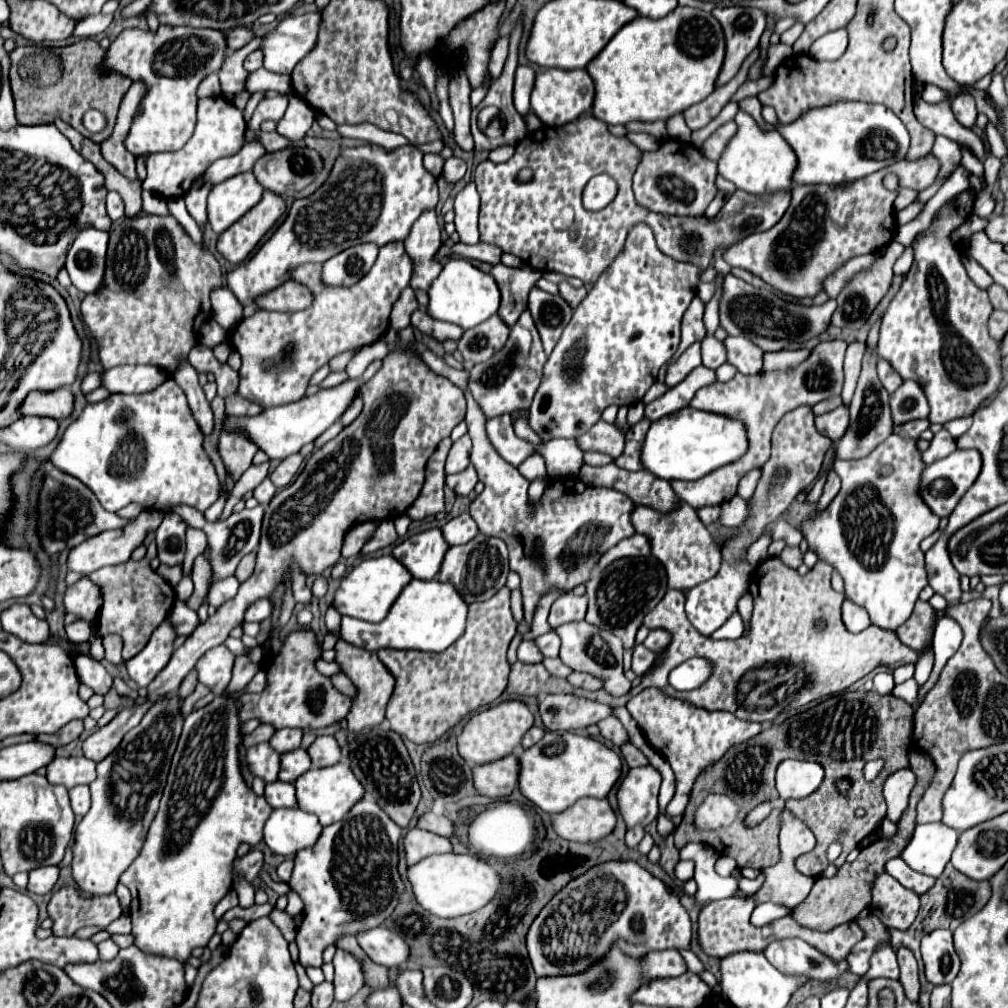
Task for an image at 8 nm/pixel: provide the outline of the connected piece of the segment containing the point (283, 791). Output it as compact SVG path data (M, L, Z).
M275 781L265 787L265 799L273 809L283 809L283 807L295 807L297 797L295 797L295 787L293 783L283 783Z

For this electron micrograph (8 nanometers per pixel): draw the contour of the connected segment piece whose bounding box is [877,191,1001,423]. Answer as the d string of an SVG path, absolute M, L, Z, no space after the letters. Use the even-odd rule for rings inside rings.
M963 191L957 199L957 207L945 209L943 217L915 239L915 263L907 273L899 293L889 303L879 329L877 355L889 361L889 365L899 373L903 381L915 381L921 385L931 409L931 423L945 423L957 417L971 415L985 399L989 399L997 391L1001 383L999 343L987 333L987 319L993 307L987 299L987 293L969 279L961 263L959 247L949 241L949 233L969 217L973 199L975 195L971 191Z

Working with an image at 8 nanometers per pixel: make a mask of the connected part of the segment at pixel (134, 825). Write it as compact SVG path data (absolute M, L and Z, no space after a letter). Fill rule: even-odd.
M173 695L169 701L157 701L145 713L141 723L123 737L121 745L109 757L97 763L97 779L89 785L91 809L77 825L75 843L71 847L73 879L77 883L77 889L89 897L115 893L119 877L123 875L123 871L127 871L127 867L143 847L147 829L159 809L171 757L181 735L183 717L179 709L181 701L177 695ZM115 779L131 779L129 801L123 801L123 795L119 795L119 799L113 799L113 789L117 787Z

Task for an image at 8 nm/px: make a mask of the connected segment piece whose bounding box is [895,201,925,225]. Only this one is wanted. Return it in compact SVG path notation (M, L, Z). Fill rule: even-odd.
M911 203L909 207L905 207L905 209L901 209L901 211L897 211L897 225L905 225L905 223L909 223L909 221L913 221L921 211L925 209L925 203Z

